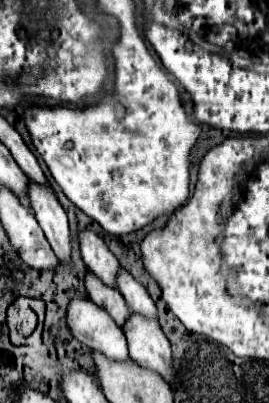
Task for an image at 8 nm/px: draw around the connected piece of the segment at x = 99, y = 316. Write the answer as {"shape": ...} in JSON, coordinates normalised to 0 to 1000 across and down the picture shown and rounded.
{"shape":[[[268,742],[245,767],[245,806],[260,826],[305,851],[431,896],[476,891],[468,836],[454,816],[335,742]]]}

